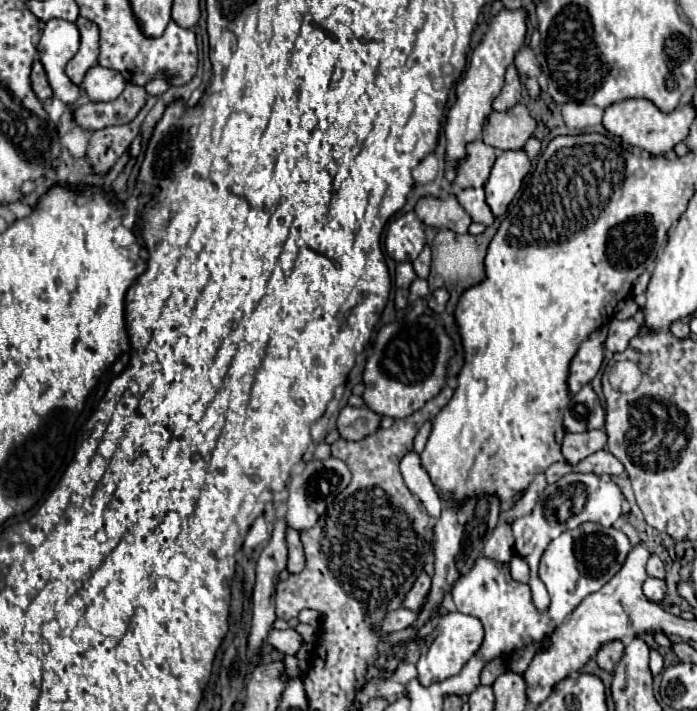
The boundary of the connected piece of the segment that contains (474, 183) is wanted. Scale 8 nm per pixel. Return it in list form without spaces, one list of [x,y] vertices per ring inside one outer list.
[[[481,139],[469,143],[465,147],[465,157],[457,161],[457,175],[453,185],[457,187],[483,187],[491,167],[497,159],[497,151],[485,145]]]

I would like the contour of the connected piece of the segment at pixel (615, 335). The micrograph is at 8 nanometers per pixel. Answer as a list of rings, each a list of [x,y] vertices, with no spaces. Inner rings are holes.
[[[613,319],[609,323],[609,331],[607,331],[607,341],[605,341],[605,349],[615,353],[615,351],[625,351],[629,341],[637,335],[637,331],[641,329],[641,325],[635,319],[627,319],[627,321],[619,321]]]

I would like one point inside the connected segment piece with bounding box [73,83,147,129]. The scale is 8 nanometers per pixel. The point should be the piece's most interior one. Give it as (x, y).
(95, 115)

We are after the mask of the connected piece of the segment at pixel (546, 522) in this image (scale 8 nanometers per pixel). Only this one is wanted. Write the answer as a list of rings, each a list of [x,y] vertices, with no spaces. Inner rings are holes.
[[[571,473],[561,477],[557,483],[547,485],[543,495],[539,497],[535,509],[525,515],[519,517],[513,523],[513,537],[515,537],[515,553],[519,557],[523,557],[531,569],[531,581],[529,581],[529,589],[531,589],[531,597],[533,597],[533,605],[545,613],[549,609],[549,593],[545,589],[545,585],[541,583],[539,575],[537,575],[537,565],[539,559],[545,551],[545,547],[549,545],[551,539],[559,537],[563,531],[567,529],[575,529],[585,521],[597,521],[605,527],[611,527],[619,517],[621,517],[621,505],[623,505],[623,493],[617,487],[617,483],[613,481],[605,481],[593,473]],[[571,491],[581,491],[581,493],[571,493]],[[529,525],[531,529],[531,537],[529,541],[525,541],[523,537],[523,529]]]

